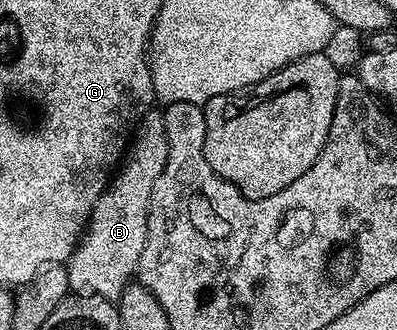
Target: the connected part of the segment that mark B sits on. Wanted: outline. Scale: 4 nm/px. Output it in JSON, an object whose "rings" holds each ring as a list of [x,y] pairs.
{"rings":[[[148,108],[139,120],[133,140],[122,158],[121,168],[97,199],[79,244],[71,252],[70,261],[66,262],[72,294],[117,299],[132,284],[147,238],[153,183],[161,179],[161,171],[165,171],[168,159],[169,139],[165,135],[165,119],[158,108]]]}

